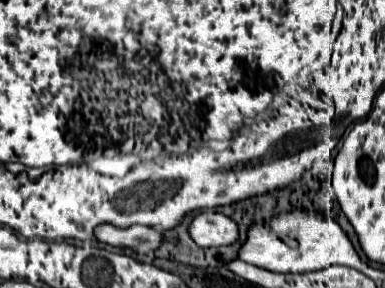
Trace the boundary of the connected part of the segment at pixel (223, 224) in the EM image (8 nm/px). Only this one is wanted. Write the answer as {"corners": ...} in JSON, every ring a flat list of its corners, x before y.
{"corners":[[205,210,191,220,189,236,197,246,211,248,211,246,233,244,239,234,237,234,237,224,229,216]]}

